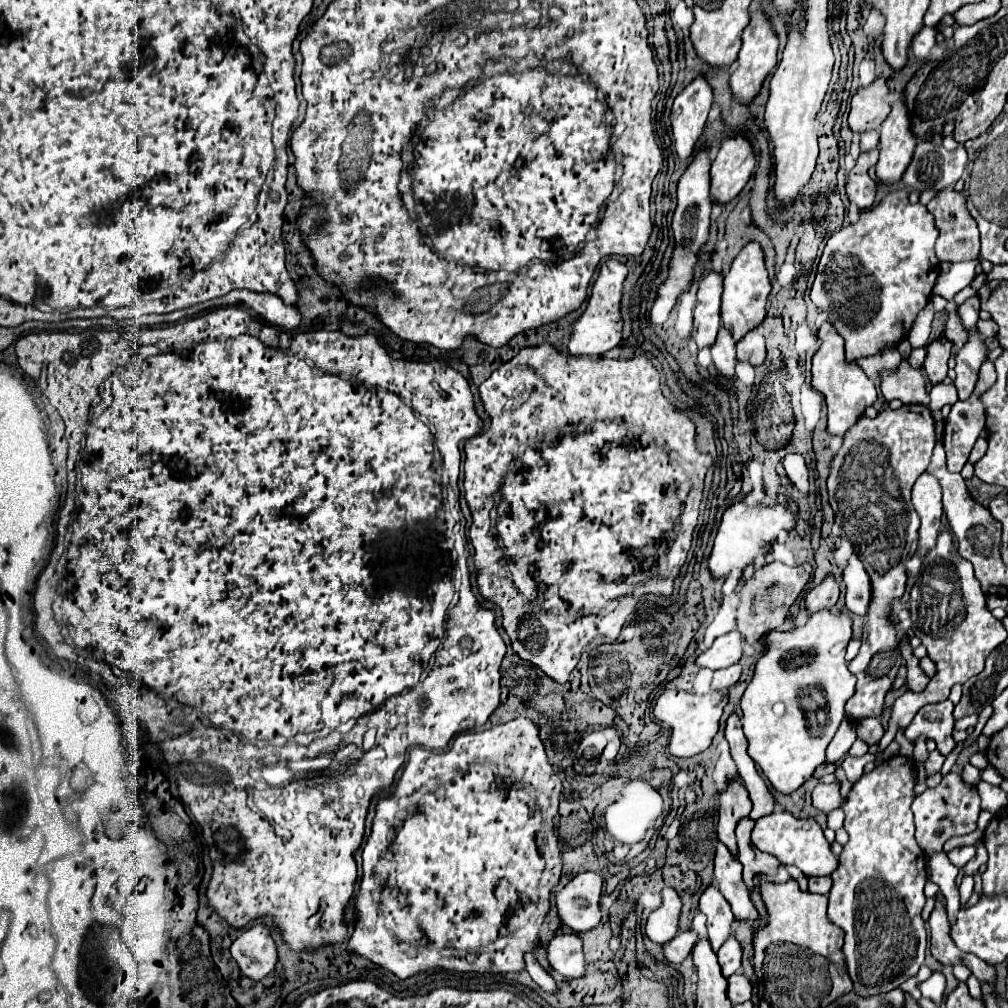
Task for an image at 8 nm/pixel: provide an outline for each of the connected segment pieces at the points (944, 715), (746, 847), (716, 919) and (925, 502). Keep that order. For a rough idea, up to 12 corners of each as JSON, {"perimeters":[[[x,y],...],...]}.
{"perimeters":[[[949,699],[925,705],[905,729],[915,741],[927,735],[941,755],[957,747]],[[749,817],[737,825],[743,881],[755,887],[757,875],[775,875],[779,859],[751,843]],[[715,885],[701,895],[713,951],[729,939],[733,913]],[[931,473],[913,487],[921,517],[919,549],[929,551],[939,535],[941,487]]]}

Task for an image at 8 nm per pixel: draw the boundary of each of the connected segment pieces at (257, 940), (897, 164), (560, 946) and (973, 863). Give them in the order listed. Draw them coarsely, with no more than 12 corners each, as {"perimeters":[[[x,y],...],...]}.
{"perimeters":[[[265,923],[231,945],[241,973],[253,981],[275,969],[277,949]],[[903,97],[881,125],[877,177],[901,181],[915,151]],[[557,935],[547,947],[551,967],[565,977],[585,975],[583,941]],[[979,845],[977,855],[965,865],[965,873],[975,873],[987,863],[987,849]]]}

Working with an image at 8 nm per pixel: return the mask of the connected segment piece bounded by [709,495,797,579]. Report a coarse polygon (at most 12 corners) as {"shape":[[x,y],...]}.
{"shape":[[785,495],[735,501],[723,515],[709,571],[727,579],[767,555],[797,525]]}

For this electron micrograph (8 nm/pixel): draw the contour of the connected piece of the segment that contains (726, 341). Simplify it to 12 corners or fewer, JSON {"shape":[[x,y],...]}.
{"shape":[[725,327],[711,345],[717,369],[735,379],[735,339]]}

